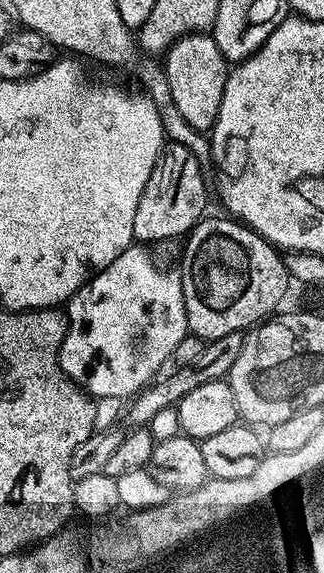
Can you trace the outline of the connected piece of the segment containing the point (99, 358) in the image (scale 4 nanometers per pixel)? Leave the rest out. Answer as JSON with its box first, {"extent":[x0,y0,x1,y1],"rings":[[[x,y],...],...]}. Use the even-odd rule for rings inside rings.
{"extent":[62,245,188,401],"rings":[[[131,245],[124,253],[120,253],[120,257],[116,257],[116,261],[112,261],[112,265],[108,265],[102,271],[93,272],[86,280],[86,284],[74,294],[64,307],[66,336],[64,337],[65,351],[62,354],[62,363],[65,364],[66,371],[69,371],[70,375],[74,375],[79,387],[88,386],[90,391],[97,391],[104,401],[111,401],[111,399],[125,399],[126,401],[138,395],[159,374],[157,371],[171,362],[171,355],[176,349],[176,345],[188,334],[181,274],[177,270],[165,271],[164,268],[158,267],[157,261],[146,251],[149,250],[145,246]]]}

